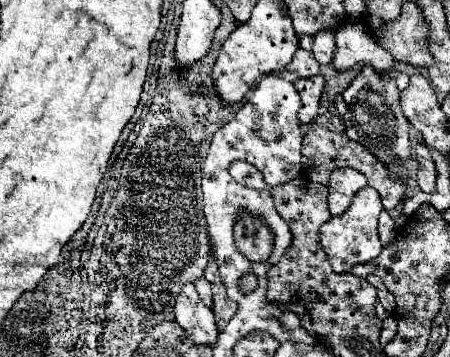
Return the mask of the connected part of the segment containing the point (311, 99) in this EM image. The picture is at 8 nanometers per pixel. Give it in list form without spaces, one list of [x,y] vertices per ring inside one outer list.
[[[314,76],[310,80],[296,80],[294,88],[298,90],[300,98],[302,98],[302,108],[298,110],[298,120],[300,124],[310,124],[316,114],[318,114],[318,102],[324,90],[324,78],[322,76]]]

